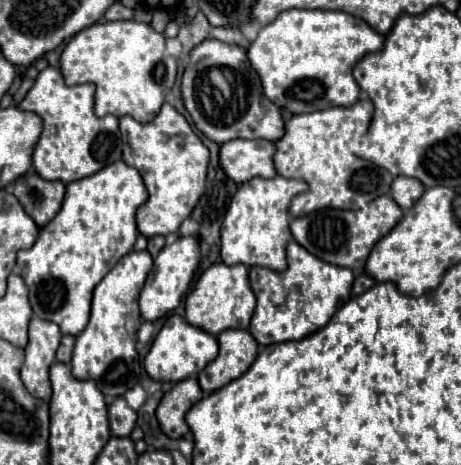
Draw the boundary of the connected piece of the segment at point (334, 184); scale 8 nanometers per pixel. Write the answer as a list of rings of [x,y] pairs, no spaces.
[[[360,98],[356,104],[348,106],[348,108],[328,108],[328,110],[320,110],[310,112],[310,114],[298,114],[292,116],[286,122],[286,132],[284,136],[276,142],[276,154],[274,154],[274,166],[278,170],[280,176],[284,178],[302,178],[308,182],[310,190],[302,196],[296,196],[292,200],[290,206],[290,216],[298,218],[298,216],[306,216],[312,214],[316,210],[324,210],[324,208],[342,208],[342,210],[360,210],[364,208],[368,202],[372,202],[376,196],[388,194],[390,186],[392,186],[392,174],[384,168],[378,168],[376,164],[358,158],[352,150],[350,144],[352,140],[360,140],[362,134],[366,134],[370,120],[374,114],[374,104],[368,98]]]

